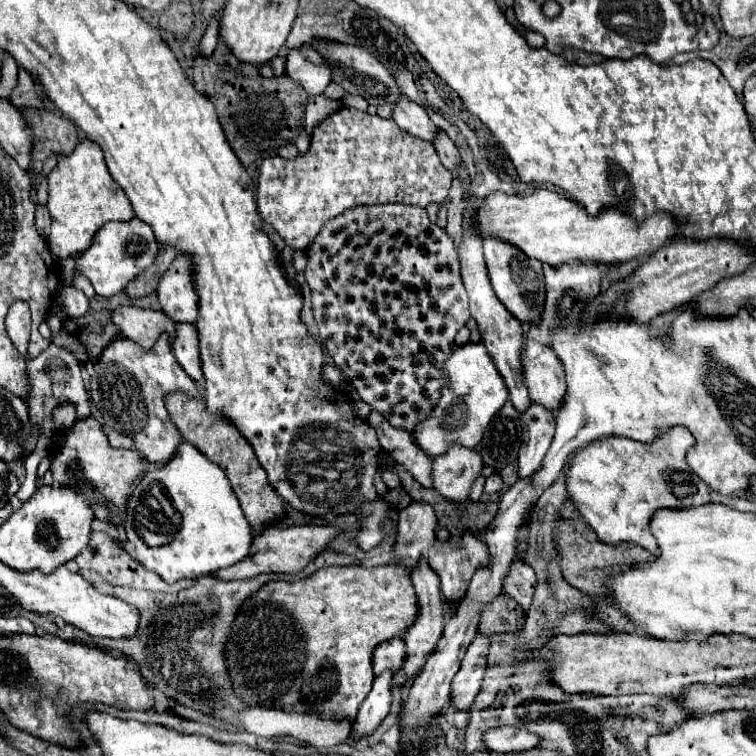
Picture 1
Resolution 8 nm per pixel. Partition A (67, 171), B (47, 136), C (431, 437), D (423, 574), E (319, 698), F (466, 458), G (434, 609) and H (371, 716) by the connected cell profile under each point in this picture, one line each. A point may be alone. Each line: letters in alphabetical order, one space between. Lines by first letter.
A
B
C
D G
E
F
H

